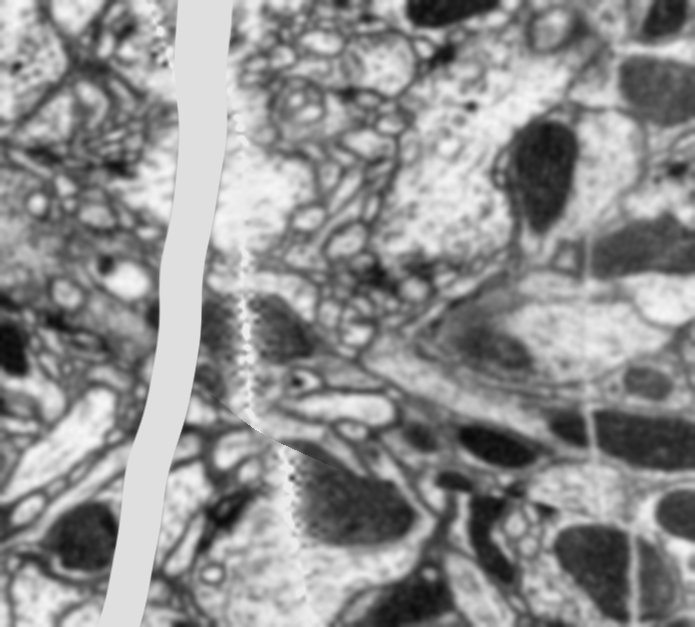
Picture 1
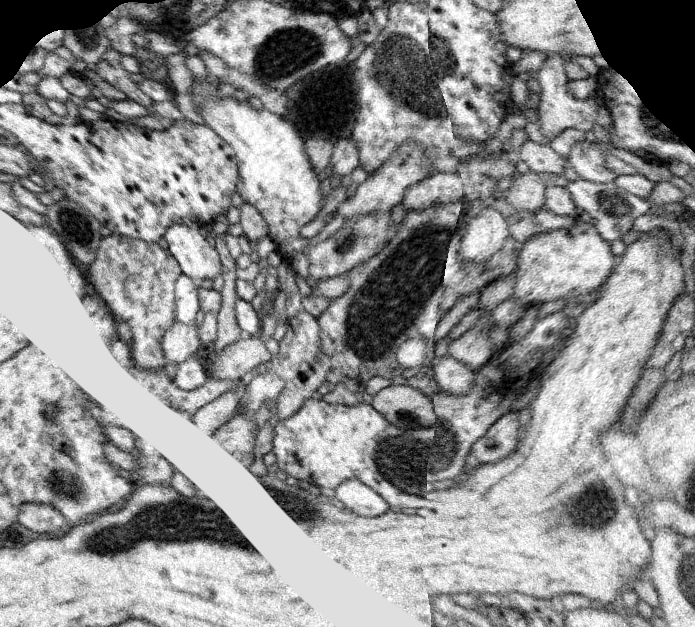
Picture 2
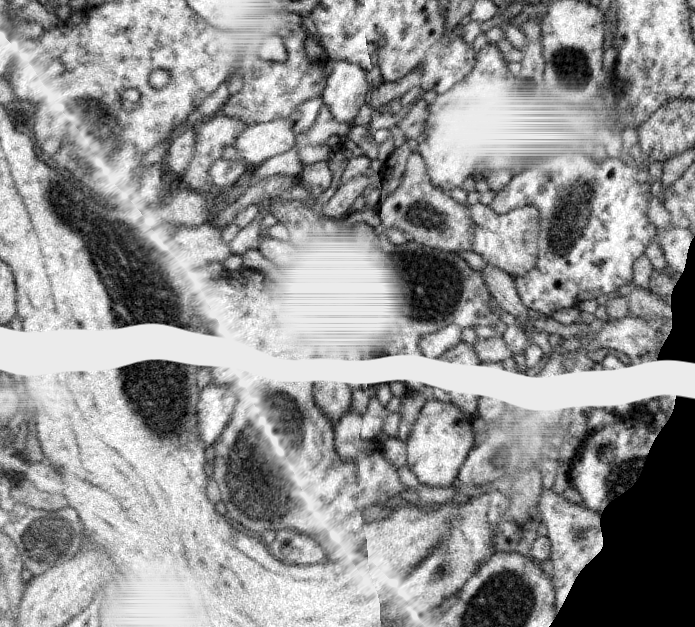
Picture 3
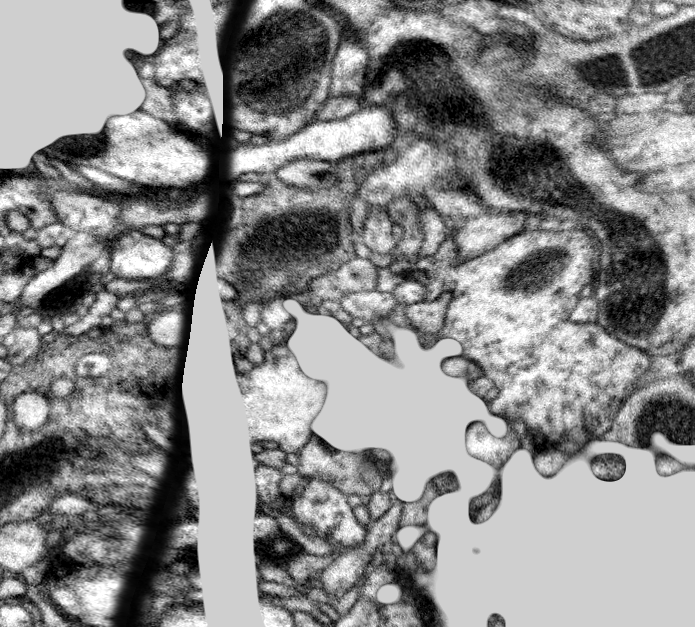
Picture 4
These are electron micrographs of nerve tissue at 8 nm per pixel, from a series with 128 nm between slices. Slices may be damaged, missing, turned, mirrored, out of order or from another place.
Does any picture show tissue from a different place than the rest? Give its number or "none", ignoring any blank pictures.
none

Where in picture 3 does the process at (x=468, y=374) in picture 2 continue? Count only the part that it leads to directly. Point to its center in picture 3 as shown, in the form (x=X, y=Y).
(x=351, y=434)

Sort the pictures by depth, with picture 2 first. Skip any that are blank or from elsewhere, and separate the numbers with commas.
2, 3, 4, 1

